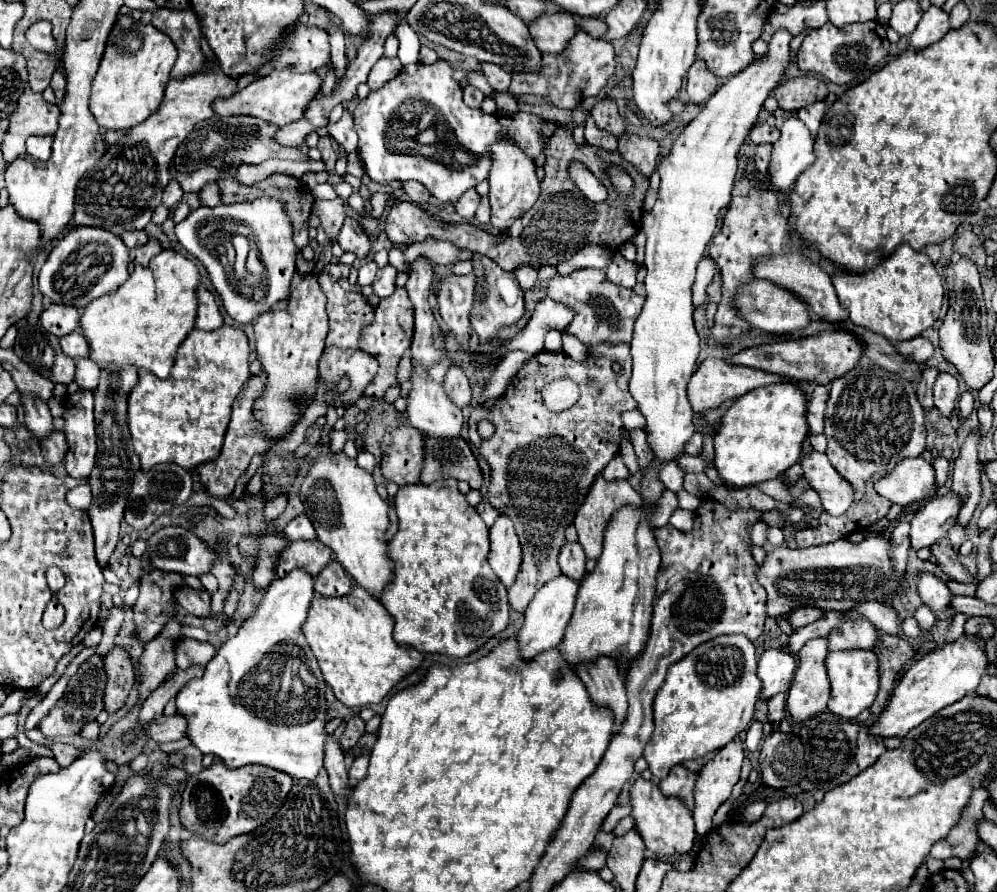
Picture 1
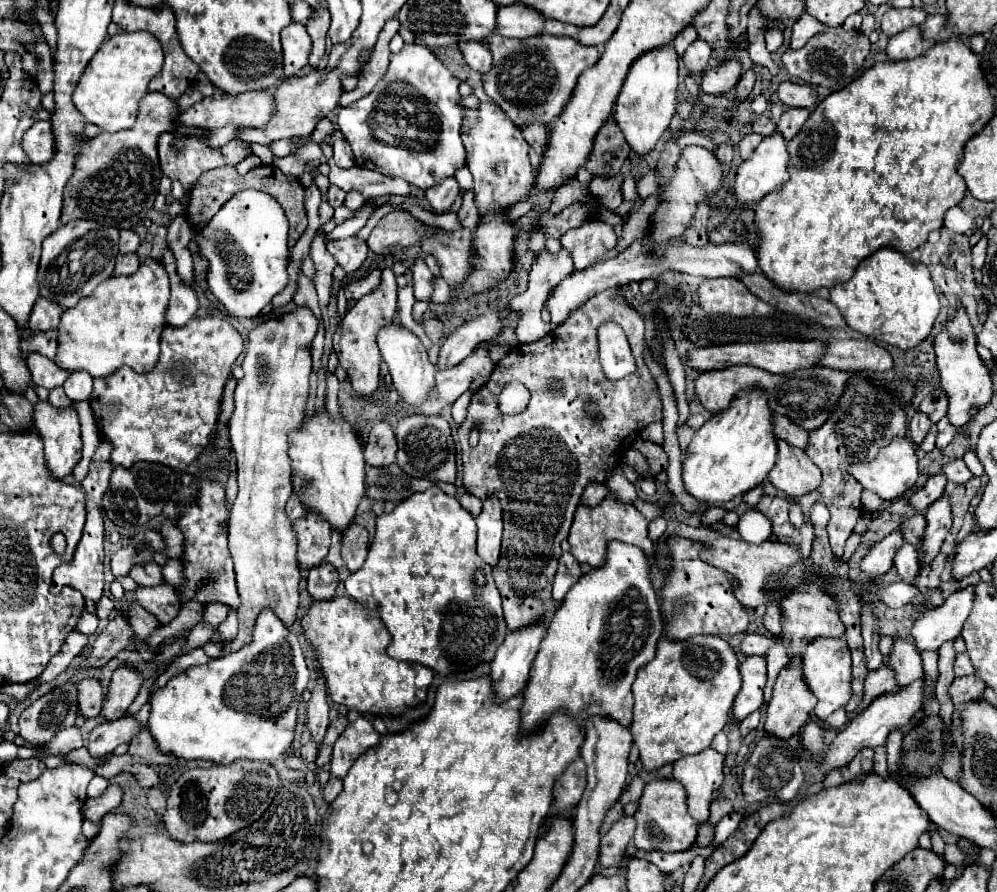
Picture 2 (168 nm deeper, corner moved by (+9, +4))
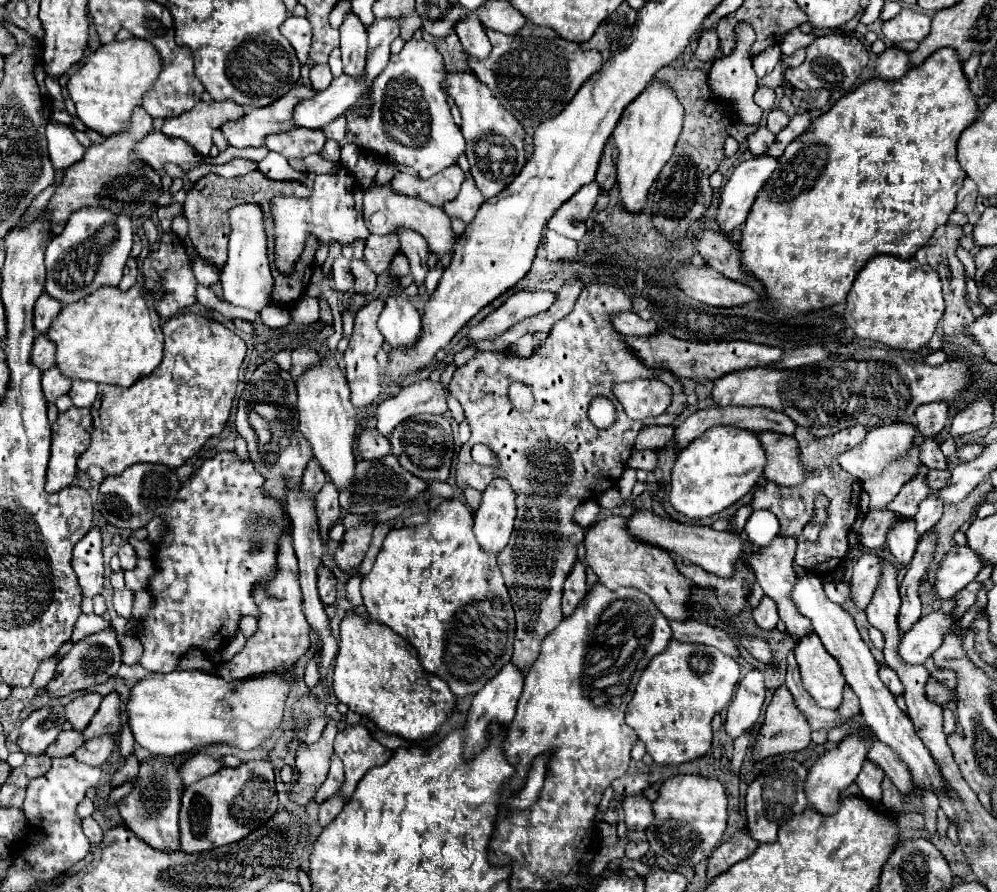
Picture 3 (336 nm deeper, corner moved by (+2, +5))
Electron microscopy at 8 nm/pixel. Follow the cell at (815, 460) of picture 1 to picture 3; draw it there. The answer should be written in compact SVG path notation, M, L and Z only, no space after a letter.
M774 431L758 433L760 445L766 451L764 477L778 485L798 485L804 481L804 471L798 461L798 443L794 437L780 435Z

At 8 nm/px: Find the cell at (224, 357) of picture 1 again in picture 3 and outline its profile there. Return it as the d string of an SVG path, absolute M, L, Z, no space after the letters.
M192 313L168 319L162 325L162 333L164 359L150 377L142 377L130 389L122 389L116 385L98 385L98 399L90 409L94 419L92 443L78 459L80 471L88 471L88 467L96 465L104 471L104 477L116 477L134 463L160 463L176 469L194 453L198 453L212 435L222 433L232 409L232 399L236 395L238 369L246 355L246 343L220 323Z

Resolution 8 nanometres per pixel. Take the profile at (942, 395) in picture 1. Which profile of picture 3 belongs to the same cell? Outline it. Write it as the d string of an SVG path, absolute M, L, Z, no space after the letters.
M926 403L916 409L916 421L918 421L918 431L924 437L936 437L948 417L948 405L946 403Z

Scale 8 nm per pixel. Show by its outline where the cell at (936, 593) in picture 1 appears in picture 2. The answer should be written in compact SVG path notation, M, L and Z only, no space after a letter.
M905 544L899 548L899 554L895 554L895 568L907 584L915 584L921 574L921 564L919 564L919 552L911 544Z

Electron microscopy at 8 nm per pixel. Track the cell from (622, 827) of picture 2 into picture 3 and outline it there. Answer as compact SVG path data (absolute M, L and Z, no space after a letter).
M642 793L626 797L622 807L624 807L628 829L642 831L642 829L650 827L652 819L654 819L654 809L652 809L652 801L648 801Z

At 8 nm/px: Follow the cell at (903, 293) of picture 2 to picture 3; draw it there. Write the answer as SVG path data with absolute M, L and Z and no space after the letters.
M878 255L866 263L866 267L858 273L846 301L844 319L854 329L854 333L862 339L870 339L876 343L884 343L886 347L906 349L906 351L920 351L936 331L936 323L944 313L944 299L942 299L942 283L938 273L930 265L920 265L914 257L912 259L898 259L894 255Z

